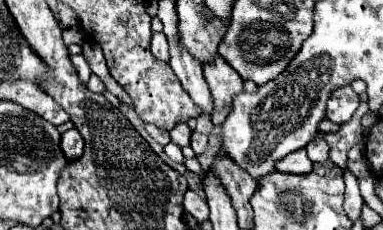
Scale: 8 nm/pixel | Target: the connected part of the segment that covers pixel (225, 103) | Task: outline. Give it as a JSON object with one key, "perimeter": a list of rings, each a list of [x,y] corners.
{"perimeter":[[[216,57],[216,63],[208,63],[208,67],[204,67],[204,77],[214,97],[214,113],[210,115],[212,123],[218,125],[230,115],[232,99],[244,91],[244,81],[220,57]]]}

